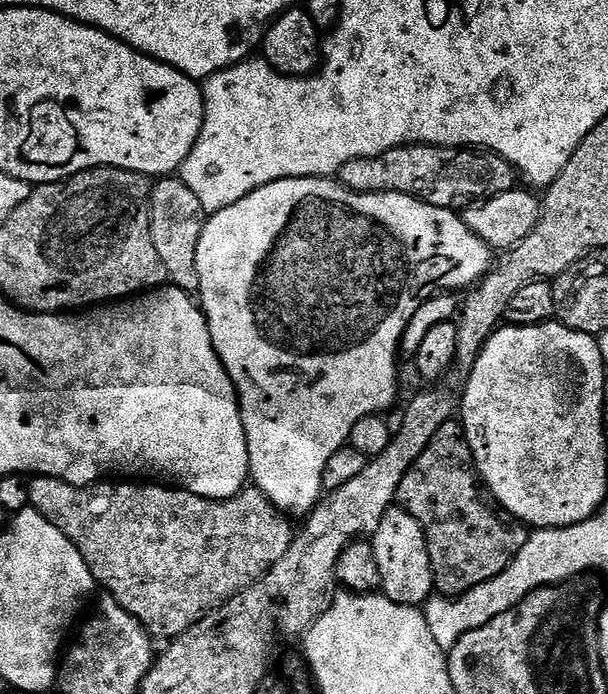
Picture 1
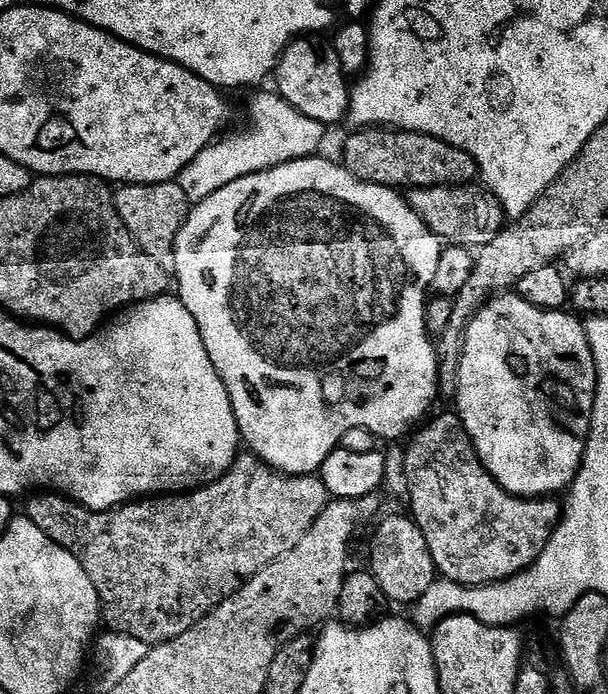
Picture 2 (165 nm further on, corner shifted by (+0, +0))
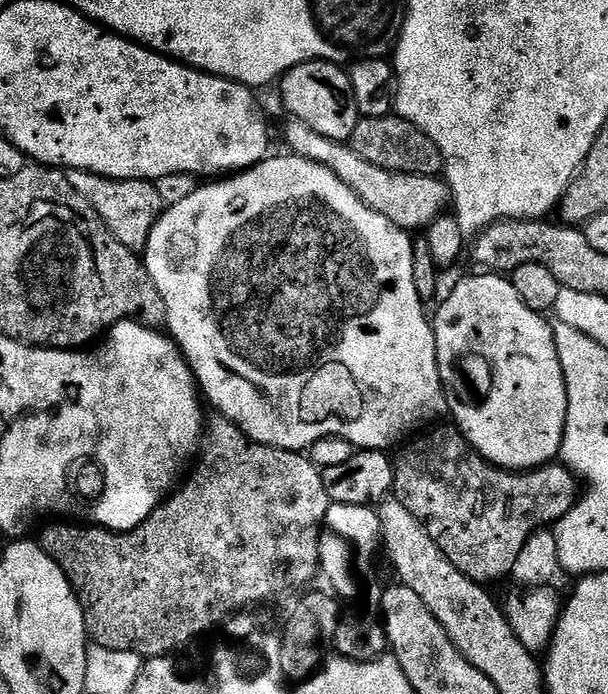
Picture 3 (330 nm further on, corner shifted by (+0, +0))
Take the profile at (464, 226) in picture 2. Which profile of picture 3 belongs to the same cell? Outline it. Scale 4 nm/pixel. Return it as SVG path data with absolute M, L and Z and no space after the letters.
M289 119L287 123L284 128L284 140L288 143L287 151L291 155L301 156L329 168L339 180L350 186L350 190L354 190L356 197L367 208L378 210L378 214L390 218L394 226L405 230L413 230L412 228L424 230L439 216L449 211L452 193L448 191L447 183L440 176L419 176L382 170L374 166L374 162L366 162L366 158L362 158L347 143L322 138L322 134L310 130L306 122Z

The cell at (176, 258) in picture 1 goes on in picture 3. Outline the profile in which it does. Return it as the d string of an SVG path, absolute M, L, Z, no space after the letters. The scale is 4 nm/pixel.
M93 172L67 173L70 186L96 212L96 216L108 228L108 232L122 246L142 250L148 244L150 230L160 219L162 205L156 193L155 183L146 180L108 180Z

